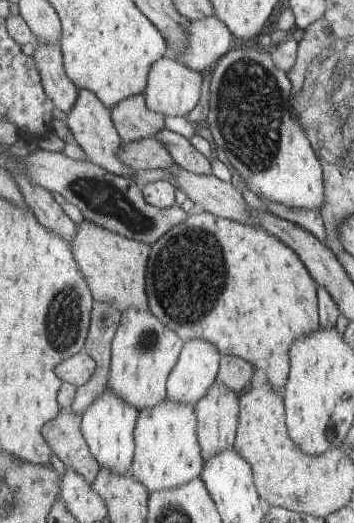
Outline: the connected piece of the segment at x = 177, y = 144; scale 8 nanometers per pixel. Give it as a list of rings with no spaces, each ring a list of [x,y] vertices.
[[[164,127],[154,138],[160,140],[167,147],[175,163],[180,164],[184,169],[206,175],[212,173],[210,160],[196,151],[186,136],[174,133],[174,131]]]

